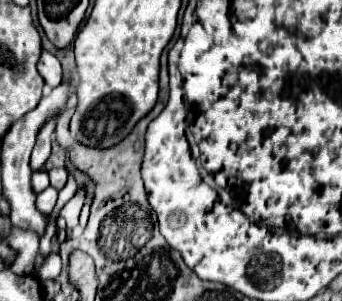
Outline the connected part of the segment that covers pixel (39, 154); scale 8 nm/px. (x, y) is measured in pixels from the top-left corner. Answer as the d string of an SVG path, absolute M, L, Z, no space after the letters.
M56 120L46 122L46 124L42 126L40 134L38 134L36 146L34 146L34 150L32 150L32 160L30 160L30 168L32 168L32 170L40 170L40 168L46 164L48 156L50 156L50 150L52 150L52 148L50 148L50 142L52 142L52 132L54 132L54 122L56 122Z

